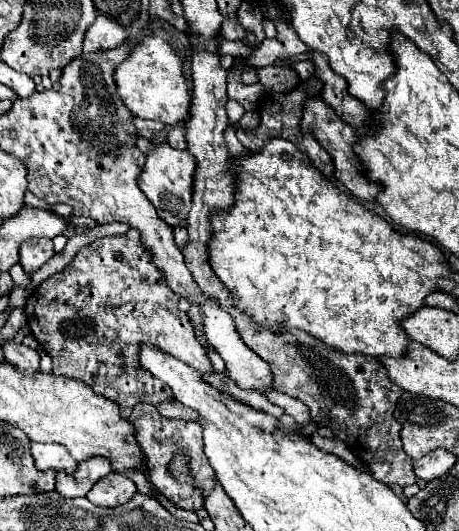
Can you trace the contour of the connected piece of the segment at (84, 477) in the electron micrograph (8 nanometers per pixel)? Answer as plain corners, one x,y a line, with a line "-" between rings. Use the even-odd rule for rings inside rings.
88,458
78,464
74,474
58,472
56,476
56,492
64,498
76,498
76,496
86,496
88,490
106,474
110,474
110,464
104,458

